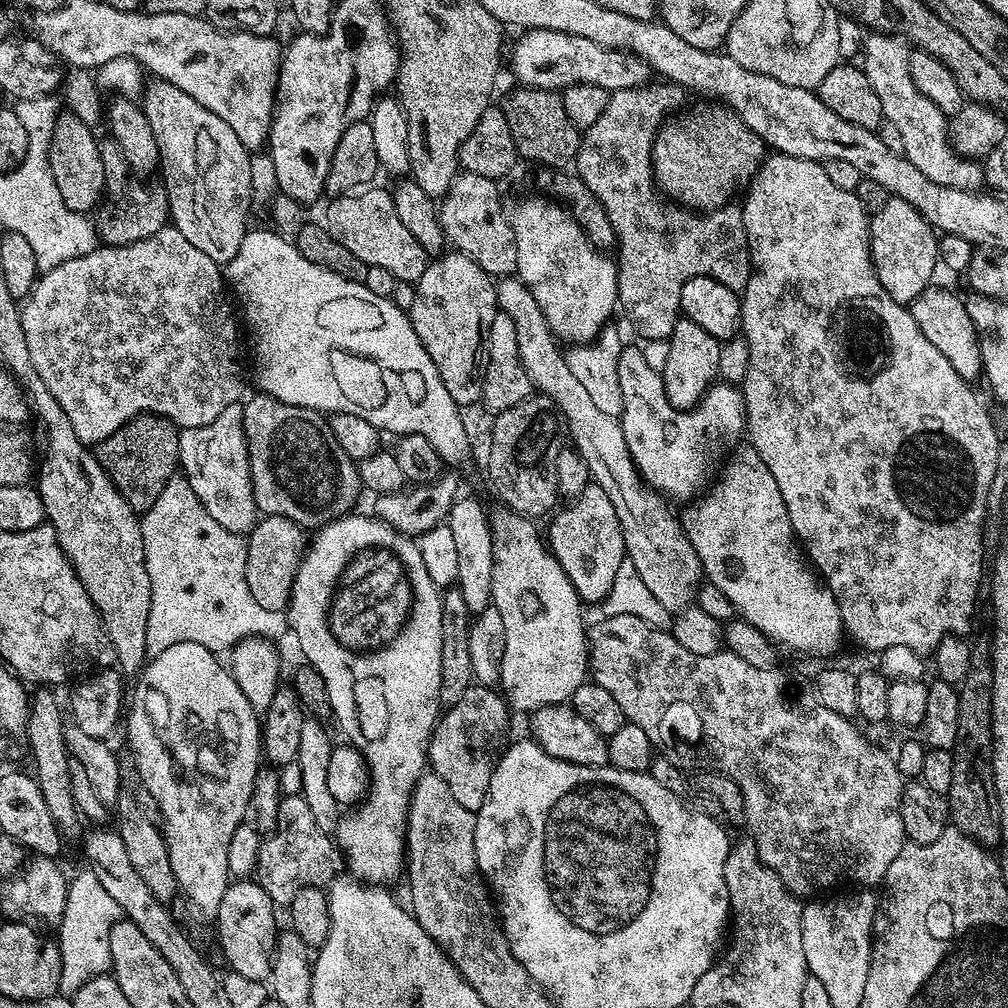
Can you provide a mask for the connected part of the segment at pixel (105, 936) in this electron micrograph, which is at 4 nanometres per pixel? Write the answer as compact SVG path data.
M82 868L69 881L66 907L57 925L56 941L59 946L59 957L62 971L59 975L59 993L71 996L76 993L90 977L105 975L112 965L110 954L110 930L121 919L120 907L99 882L94 873Z

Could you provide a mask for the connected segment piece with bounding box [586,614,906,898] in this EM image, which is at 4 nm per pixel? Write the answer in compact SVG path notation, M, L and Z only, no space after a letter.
M618 614L617 616L604 616L600 618L600 621L596 625L589 627L586 632L588 638L588 671L590 673L591 683L603 686L608 693L618 702L618 706L622 706L622 714L624 715L627 723L633 724L634 726L642 726L642 730L646 730L646 738L650 738L653 749L657 753L663 754L668 757L669 760L673 761L677 768L681 770L703 770L705 772L720 772L723 776L728 776L738 786L738 790L742 790L742 798L744 799L744 818L746 821L746 829L748 828L747 835L754 842L756 847L756 853L758 858L762 858L762 862L766 866L770 866L770 870L774 870L774 874L778 874L778 878L782 878L782 882L786 886L786 890L790 890L793 896L797 898L812 898L820 892L823 888L832 888L828 890L836 890L839 884L852 884L848 886L859 886L861 889L868 890L873 886L883 885L884 879L886 878L886 870L890 870L890 862L894 862L894 858L898 858L898 854L903 850L906 843L906 837L904 835L904 827L902 826L902 790L906 783L905 777L900 775L898 766L896 765L895 759L891 755L888 756L879 748L876 744L871 744L858 729L852 725L853 721L849 717L843 716L842 714L834 714L834 710L826 710L826 706L822 706L822 702L815 694L815 691L811 687L808 688L804 684L799 684L794 677L788 672L783 672L780 666L771 668L770 670L758 670L758 666L749 666L746 663L746 658L738 658L738 654L729 652L727 650L721 650L714 654L690 654L690 650L686 650L686 646L682 646L678 641L674 639L671 631L654 628L652 625L642 622L642 618L634 618L634 614Z

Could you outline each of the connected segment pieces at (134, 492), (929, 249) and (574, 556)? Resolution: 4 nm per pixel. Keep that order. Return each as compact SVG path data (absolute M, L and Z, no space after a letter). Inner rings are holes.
M145 414L136 416L126 422L110 438L95 445L96 461L106 470L106 474L114 482L114 486L126 498L126 502L138 514L146 513L154 502L158 502L158 494L162 494L162 486L166 486L169 478L177 475L180 462L180 433L172 421L165 416Z
M889 196L888 201L877 212L871 213L868 225L868 249L872 265L878 274L878 282L882 282L882 290L886 290L886 294L890 294L890 298L894 298L899 304L911 305L912 301L918 298L918 294L922 294L922 290L926 290L933 283L932 275L935 274L936 268L938 269L940 258L938 233L918 209L910 206L910 202L897 196Z
M591 482L577 499L564 507L568 508L561 507L551 517L553 520L548 532L546 528L546 544L562 570L566 570L581 601L585 605L599 605L606 594L610 594L614 574L618 574L618 566L622 566L626 558L624 531L618 522L618 514L614 512L610 498L606 498L606 490Z

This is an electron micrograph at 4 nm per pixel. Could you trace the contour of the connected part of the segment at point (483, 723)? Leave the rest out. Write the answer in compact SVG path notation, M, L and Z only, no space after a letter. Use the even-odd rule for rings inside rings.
M473 686L466 689L462 698L458 698L458 702L451 704L436 721L436 729L432 732L428 743L428 764L431 771L438 778L442 778L446 786L450 786L450 794L454 794L454 799L461 806L466 806L466 810L477 813L486 802L486 794L490 790L490 778L510 740L508 716L510 717L508 703L504 701L503 695L495 687Z

